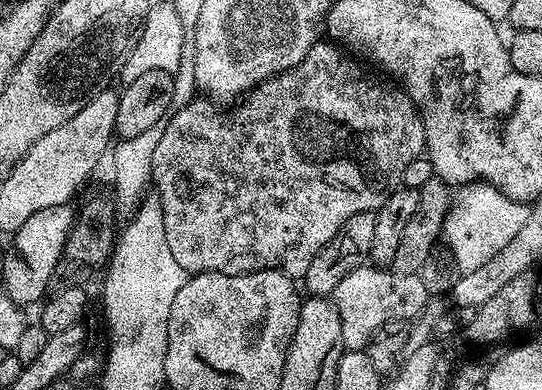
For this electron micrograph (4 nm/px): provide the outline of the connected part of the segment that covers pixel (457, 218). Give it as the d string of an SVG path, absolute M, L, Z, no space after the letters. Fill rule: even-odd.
M472 183L466 187L454 190L451 210L443 224L442 240L447 241L446 248L449 256L455 262L455 268L459 273L468 273L481 263L493 259L517 231L521 231L525 209L518 201L510 201L501 191L497 191L492 185Z

